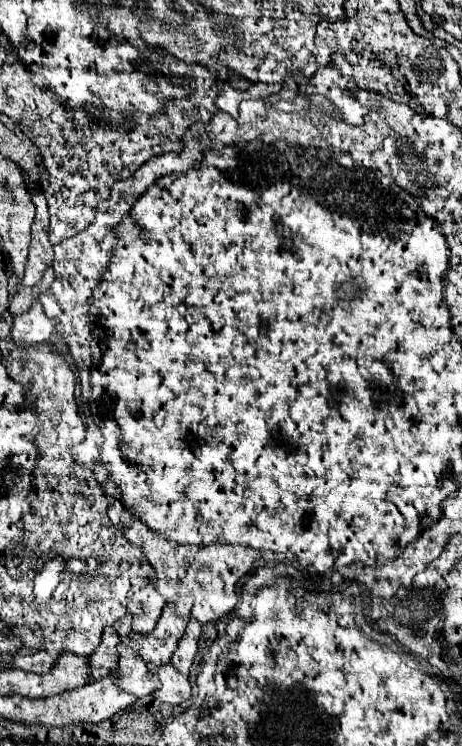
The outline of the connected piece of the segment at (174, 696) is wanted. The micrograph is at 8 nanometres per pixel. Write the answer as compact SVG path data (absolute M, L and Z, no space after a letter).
M151 667L151 673L157 675L161 681L161 687L155 691L155 695L161 695L161 699L169 699L171 705L177 705L181 701L187 701L191 697L191 683L189 677L179 673L175 667Z

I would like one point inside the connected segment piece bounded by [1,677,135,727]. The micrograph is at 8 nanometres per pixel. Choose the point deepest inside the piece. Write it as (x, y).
(98, 701)

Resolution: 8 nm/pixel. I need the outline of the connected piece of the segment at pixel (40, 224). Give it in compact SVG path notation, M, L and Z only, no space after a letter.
M23 173L23 179L29 185L31 201L37 207L37 215L35 215L33 227L31 227L31 245L29 245L27 265L25 265L25 273L21 277L21 285L33 287L41 279L45 267L53 261L53 257L51 257L53 249L51 249L51 243L49 243L49 239L45 235L47 229L49 229L49 215L47 215L45 195L39 189L37 183L29 183L29 175L27 173Z

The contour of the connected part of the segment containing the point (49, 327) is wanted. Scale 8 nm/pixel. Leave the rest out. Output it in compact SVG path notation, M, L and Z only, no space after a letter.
M35 301L27 313L15 315L11 337L19 345L35 345L41 341L49 341L53 329L55 329L55 319L49 319L43 313L41 303Z

